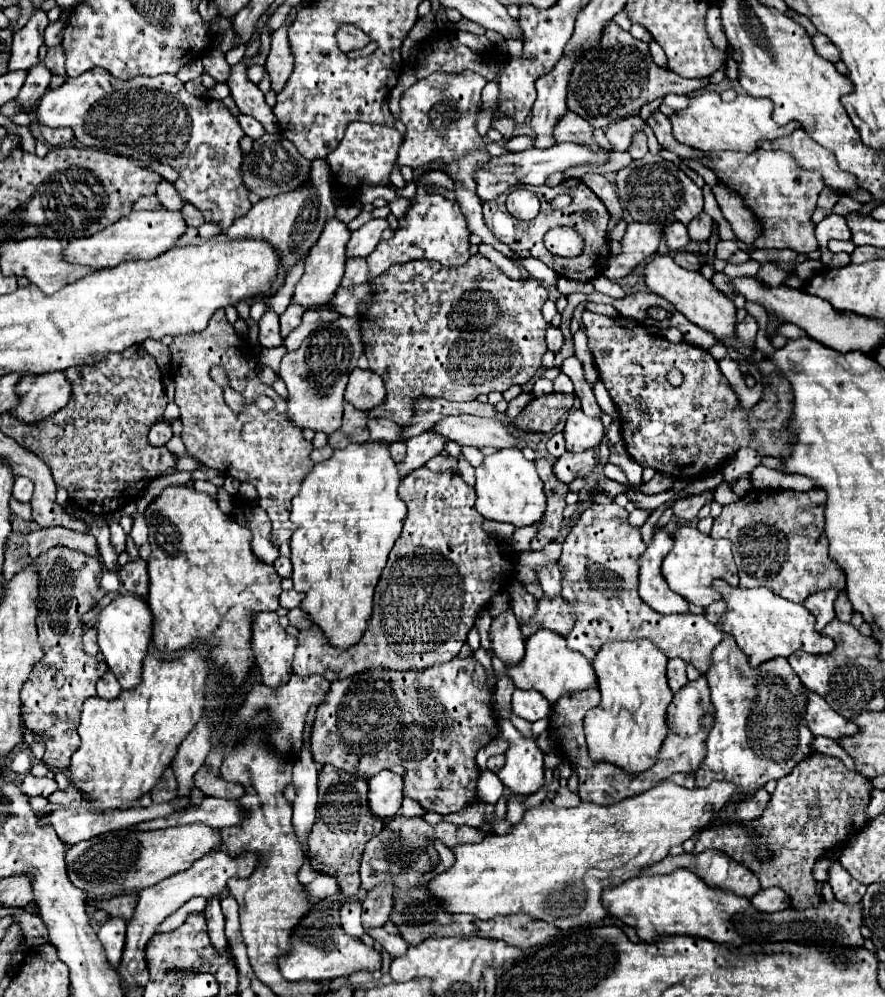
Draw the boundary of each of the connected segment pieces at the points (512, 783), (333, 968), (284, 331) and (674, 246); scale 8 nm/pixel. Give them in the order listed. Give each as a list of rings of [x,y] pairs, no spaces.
[[[499,721],[501,737],[511,743],[505,757],[505,767],[497,773],[503,785],[517,795],[533,795],[543,783],[543,753],[533,739],[525,739],[511,721]]]
[[[311,911],[291,935],[293,949],[289,955],[279,957],[279,971],[287,981],[333,981],[337,977],[349,977],[359,971],[377,971],[381,969],[381,953],[373,947],[367,947],[361,939],[347,935],[339,919],[329,911]]]
[[[295,301],[289,303],[289,307],[281,315],[281,337],[287,337],[299,325],[303,313],[305,313],[305,309],[301,305],[295,305]]]
[[[675,221],[675,223],[671,223],[671,225],[665,225],[665,229],[663,229],[665,233],[665,243],[667,243],[667,247],[671,249],[671,251],[681,251],[687,243],[689,243],[689,235],[687,235],[687,227],[683,225],[683,223],[679,223],[679,221]]]

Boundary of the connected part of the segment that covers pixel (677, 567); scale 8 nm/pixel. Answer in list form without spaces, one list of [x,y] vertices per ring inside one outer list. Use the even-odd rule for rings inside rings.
[[[689,525],[679,527],[673,533],[673,549],[663,559],[661,573],[667,579],[671,591],[679,593],[685,601],[699,605],[699,607],[707,607],[713,601],[721,599],[721,595],[717,591],[713,591],[713,587],[711,587],[711,583],[715,579],[723,579],[731,587],[739,585],[737,565],[735,565],[733,555],[731,555],[731,541],[711,539],[711,535],[703,535],[699,529],[689,527]]]

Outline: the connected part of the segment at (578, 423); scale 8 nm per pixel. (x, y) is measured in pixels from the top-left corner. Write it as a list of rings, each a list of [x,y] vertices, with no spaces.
[[[571,409],[563,437],[567,443],[567,451],[571,453],[583,453],[587,449],[593,449],[601,443],[603,439],[603,423],[601,419],[591,419],[587,417],[581,409]]]

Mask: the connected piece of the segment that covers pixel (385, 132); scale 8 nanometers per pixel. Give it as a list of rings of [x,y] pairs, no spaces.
[[[355,121],[347,127],[339,147],[333,153],[329,153],[327,163],[339,185],[347,185],[349,195],[359,195],[371,185],[389,185],[389,173],[395,165],[401,143],[403,137],[395,127],[381,127]]]

